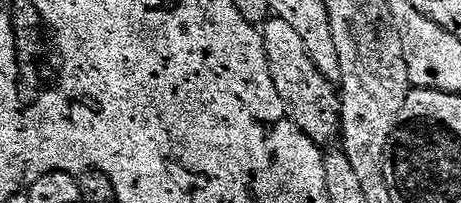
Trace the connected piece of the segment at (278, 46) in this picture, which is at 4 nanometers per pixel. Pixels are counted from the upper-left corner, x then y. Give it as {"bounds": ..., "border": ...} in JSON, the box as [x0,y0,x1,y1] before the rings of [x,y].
{"bounds":[261,16,341,147],"border":[[[268,16],[262,22],[261,32],[269,63],[269,75],[273,75],[273,87],[277,87],[277,95],[285,103],[287,116],[293,124],[299,126],[305,136],[313,139],[316,145],[327,147],[327,144],[334,137],[336,140],[341,133],[341,97],[336,86],[317,71],[313,59],[309,59],[309,51],[305,51],[305,43],[301,43],[301,35],[297,35],[297,30],[289,27],[285,19]]]}

